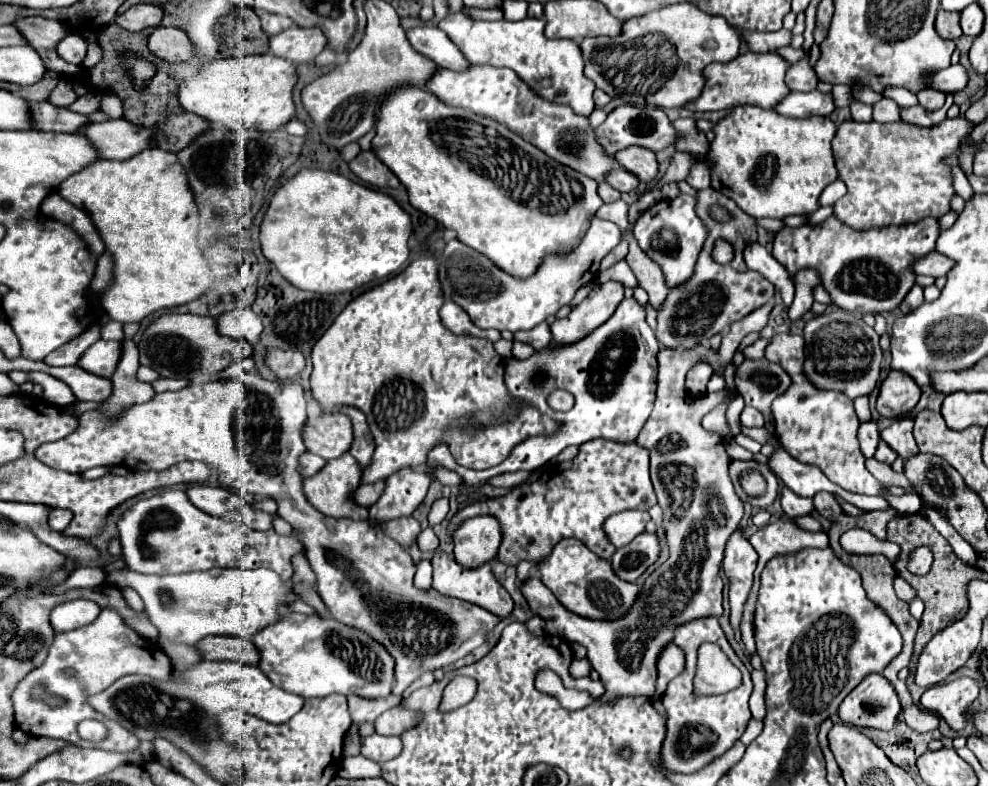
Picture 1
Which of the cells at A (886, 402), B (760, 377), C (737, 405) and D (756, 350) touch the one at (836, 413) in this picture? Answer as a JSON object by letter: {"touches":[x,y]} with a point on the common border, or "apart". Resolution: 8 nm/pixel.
{"A":"apart","B":{"touches":[779,394]},"C":"apart","D":{"touches":[766,347]}}

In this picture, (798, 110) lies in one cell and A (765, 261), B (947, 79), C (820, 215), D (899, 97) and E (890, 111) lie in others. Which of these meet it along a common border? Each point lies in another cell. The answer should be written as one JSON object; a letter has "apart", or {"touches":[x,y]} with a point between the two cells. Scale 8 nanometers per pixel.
{"A":"apart","B":"apart","C":"apart","D":"apart","E":"apart"}

